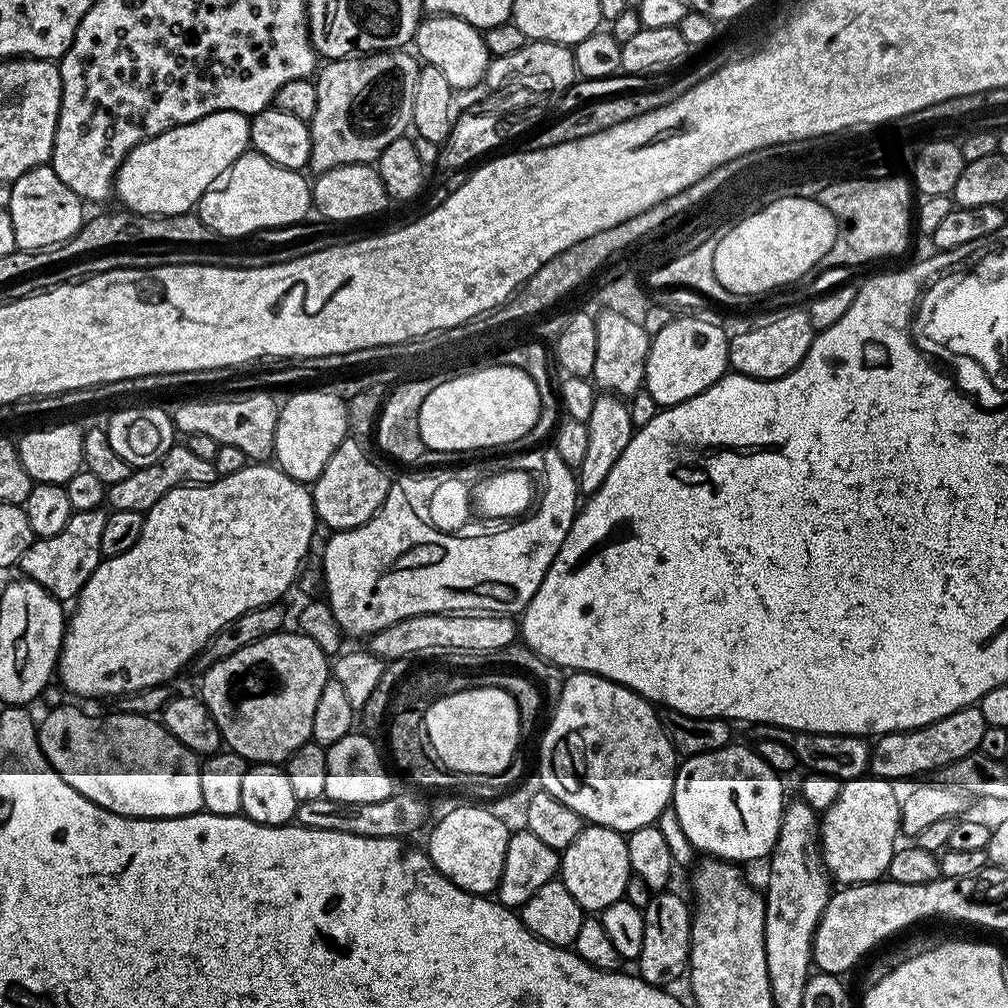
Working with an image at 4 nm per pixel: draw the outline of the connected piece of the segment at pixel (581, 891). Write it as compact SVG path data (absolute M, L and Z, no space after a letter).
M600 824L584 827L578 838L563 849L560 857L559 879L564 881L566 890L574 894L576 901L588 914L599 914L606 906L624 899L626 882L631 875L627 839L614 829L604 828Z

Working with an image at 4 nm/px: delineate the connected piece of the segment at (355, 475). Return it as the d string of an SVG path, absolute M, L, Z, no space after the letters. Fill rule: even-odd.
M345 438L338 446L338 450L330 454L330 462L326 462L326 470L322 470L322 474L318 474L318 478L311 485L310 491L317 521L323 527L325 524L328 530L362 526L384 505L390 476L387 476L368 457L368 454L370 454L368 448L358 446L358 442Z

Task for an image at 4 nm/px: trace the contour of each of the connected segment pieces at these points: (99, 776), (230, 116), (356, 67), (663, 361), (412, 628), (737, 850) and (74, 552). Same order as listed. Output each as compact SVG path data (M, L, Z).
M70 704L49 709L46 714L37 729L40 749L66 784L78 790L99 808L140 819L191 816L203 809L199 757L184 747L155 717L114 712L98 719Z
M222 110L189 124L180 124L154 138L144 140L128 152L116 172L115 199L120 199L127 211L135 212L138 216L183 216L191 213L200 203L202 194L206 194L227 173L228 167L243 152L249 151L251 143L251 119L234 110Z
M408 50L370 52L327 61L314 76L318 90L318 106L314 106L314 114L308 121L312 143L308 168L319 174L334 166L375 162L382 150L386 150L386 146L394 142L394 138L409 131L414 110L414 89L418 86L421 67L421 61Z
M696 316L673 318L671 322L651 337L646 358L646 374L644 375L644 388L652 395L656 406L671 406L681 404L706 390L714 382L718 382L729 371L728 341L729 333L724 333L716 324L708 320L699 320Z
M427 612L421 616L411 616L402 622L394 622L382 630L371 633L367 637L367 651L382 661L391 661L411 657L411 652L432 652L435 648L442 650L460 649L464 652L478 652L481 654L495 654L506 647L515 645L518 640L518 624L508 614L485 614L483 612Z
M729 746L710 754L687 757L677 767L672 791L671 807L678 814L678 826L682 826L686 838L697 853L708 858L741 862L771 857L772 849L780 836L780 823L784 817L786 799L781 777L751 747Z
M100 508L73 512L68 525L57 536L33 539L32 545L24 551L18 568L27 579L42 586L61 602L71 601L79 596L82 586L94 574L102 559L102 530L106 527L106 515Z

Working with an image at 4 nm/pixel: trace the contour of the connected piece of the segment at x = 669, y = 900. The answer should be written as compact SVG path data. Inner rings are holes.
M673 890L657 892L649 904L644 908L644 921L646 922L646 935L642 937L642 954L638 961L638 975L647 984L657 986L672 986L676 979L683 977L688 970L688 955L692 945L692 912L687 899L683 900L678 893Z

